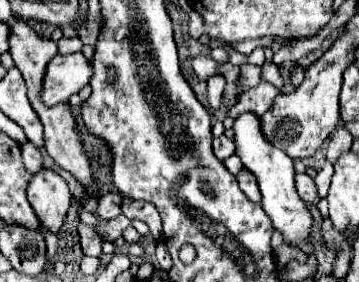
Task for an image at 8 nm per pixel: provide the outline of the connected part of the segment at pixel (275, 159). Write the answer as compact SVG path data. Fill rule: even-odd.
M241 113L235 119L233 125L235 131L235 147L237 147L237 157L243 161L243 165L255 175L261 195L263 195L263 209L269 215L269 219L273 221L275 229L283 231L283 237L287 243L297 245L303 253L313 253L313 245L309 241L309 229L311 229L311 213L307 209L307 205L303 203L303 199L299 197L297 189L295 189L295 173L293 173L293 161L291 157L287 157L283 151L279 151L277 147L273 147L265 133L261 131L261 119L255 113Z

